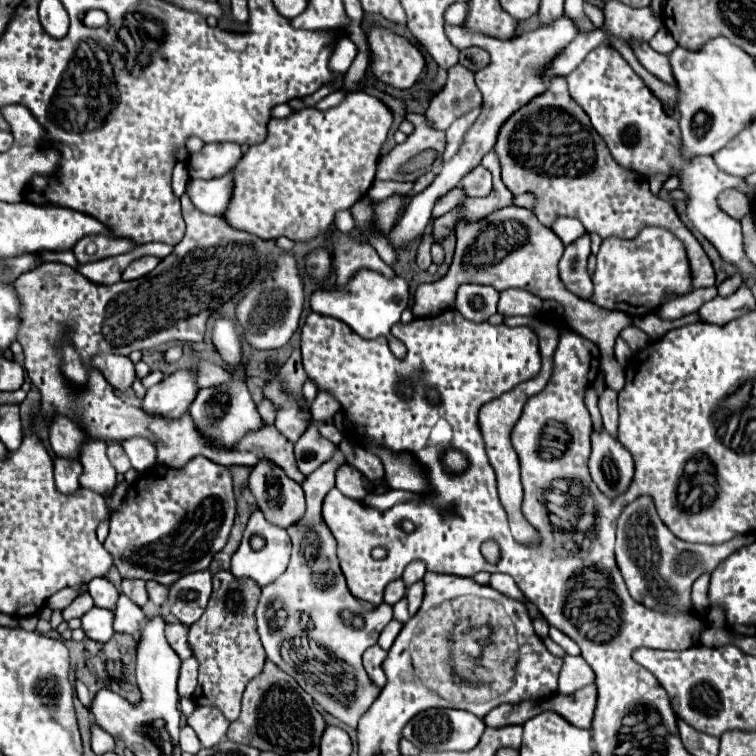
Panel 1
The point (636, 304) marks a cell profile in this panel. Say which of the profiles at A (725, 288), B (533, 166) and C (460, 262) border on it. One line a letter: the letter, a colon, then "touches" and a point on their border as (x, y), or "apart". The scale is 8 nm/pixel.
A: apart
B: touches (672, 233)
C: touches (595, 304)

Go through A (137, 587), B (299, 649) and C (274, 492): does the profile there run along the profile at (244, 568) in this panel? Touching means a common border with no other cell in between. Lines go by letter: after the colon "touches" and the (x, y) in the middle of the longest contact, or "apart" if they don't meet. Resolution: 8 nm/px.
A: apart
B: touches (288, 560)
C: touches (268, 520)

